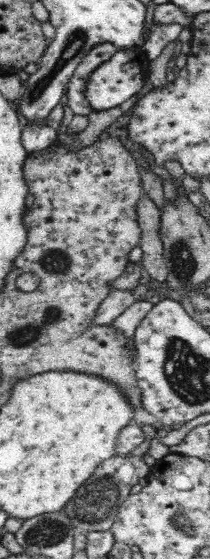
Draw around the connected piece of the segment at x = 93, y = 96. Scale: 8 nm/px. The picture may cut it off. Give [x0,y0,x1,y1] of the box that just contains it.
[83,46,149,112]

